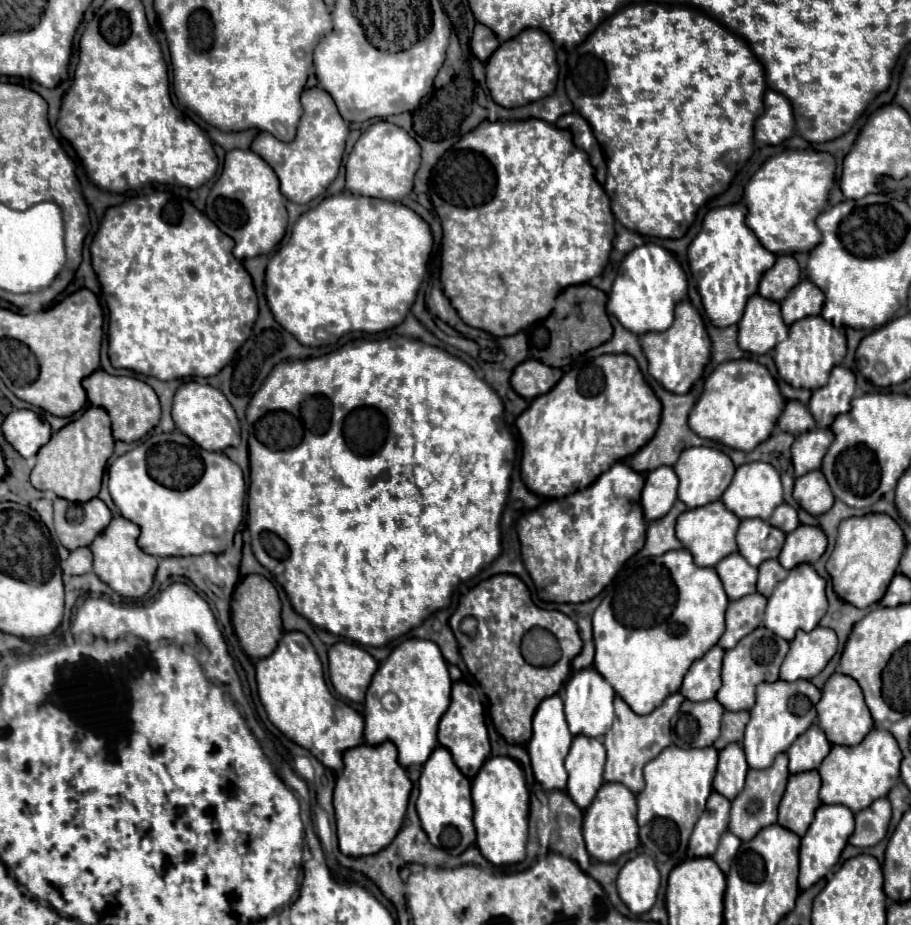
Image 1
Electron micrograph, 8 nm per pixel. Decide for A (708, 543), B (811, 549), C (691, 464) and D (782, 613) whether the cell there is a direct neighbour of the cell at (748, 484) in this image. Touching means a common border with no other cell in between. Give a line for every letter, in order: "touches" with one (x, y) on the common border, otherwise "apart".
A: touches (730, 510)
B: apart
C: touches (728, 484)
D: apart

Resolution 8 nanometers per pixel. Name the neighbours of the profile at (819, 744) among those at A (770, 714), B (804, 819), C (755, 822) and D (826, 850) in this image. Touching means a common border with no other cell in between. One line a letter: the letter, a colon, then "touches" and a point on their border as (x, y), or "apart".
A: touches (799, 736)
B: touches (804, 771)
C: touches (788, 763)
D: apart

